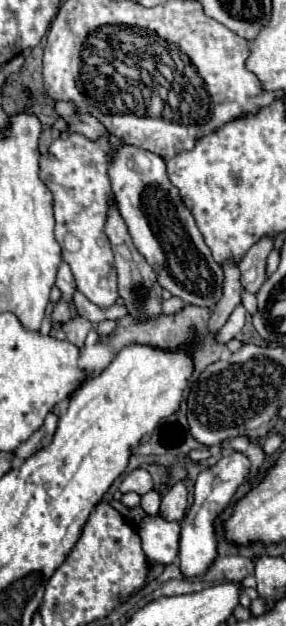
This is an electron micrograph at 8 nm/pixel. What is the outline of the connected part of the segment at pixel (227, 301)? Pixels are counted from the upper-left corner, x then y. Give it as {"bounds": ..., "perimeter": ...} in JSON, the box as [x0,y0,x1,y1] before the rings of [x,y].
{"bounds":[208,262,240,332],"perimeter":[[[226,262],[226,266],[222,266],[224,270],[224,286],[222,286],[222,298],[218,300],[218,304],[212,310],[210,322],[208,322],[208,330],[210,332],[218,332],[228,316],[232,314],[232,310],[240,304],[240,270],[238,270],[238,262]]]}

